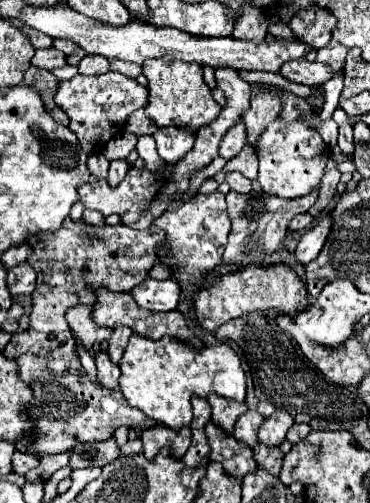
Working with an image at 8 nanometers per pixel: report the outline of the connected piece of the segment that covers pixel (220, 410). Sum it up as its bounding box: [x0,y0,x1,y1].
[206,394,248,434]

